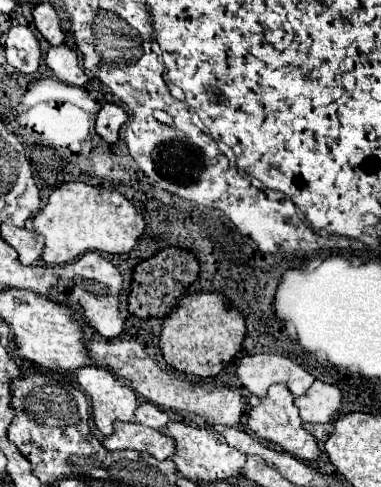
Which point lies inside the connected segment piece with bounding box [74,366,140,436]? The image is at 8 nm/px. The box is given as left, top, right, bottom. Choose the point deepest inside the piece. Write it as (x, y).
(112, 399)

